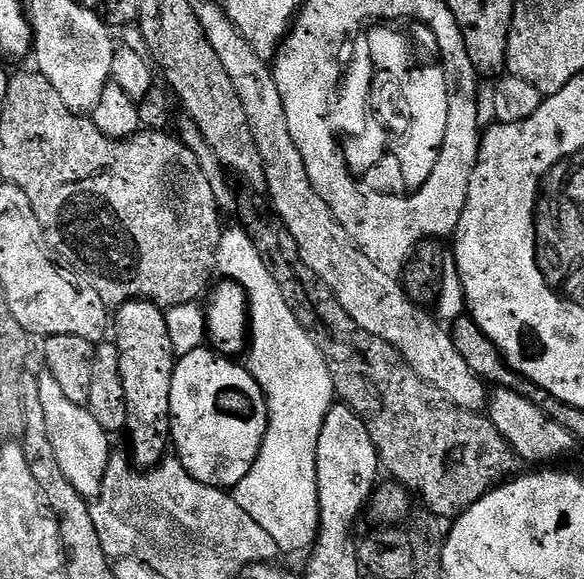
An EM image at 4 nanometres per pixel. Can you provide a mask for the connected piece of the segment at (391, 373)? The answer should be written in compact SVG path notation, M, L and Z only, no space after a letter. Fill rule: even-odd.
M244 199L240 203L240 215L247 224L248 236L254 241L254 249L262 253L262 261L270 269L274 281L278 281L278 289L282 289L282 297L286 297L286 305L298 317L298 321L312 334L312 339L318 345L322 357L332 374L334 389L339 402L345 407L349 407L366 425L366 433L370 441L374 441L376 451L380 454L380 466L385 472L388 471L395 482L408 488L409 492L418 494L424 498L424 503L429 512L434 515L441 515L447 519L455 520L457 515L461 515L466 509L470 509L474 504L486 497L493 489L502 483L507 483L521 470L522 460L514 453L514 449L498 433L498 429L493 425L487 414L467 411L454 401L450 401L434 385L422 381L418 373L399 353L396 352L382 337L374 337L342 309L338 297L306 265L306 260L302 257L302 249L298 249L298 241L290 237L290 233L279 221L272 223L256 223L260 215L256 212L256 207L250 200Z

